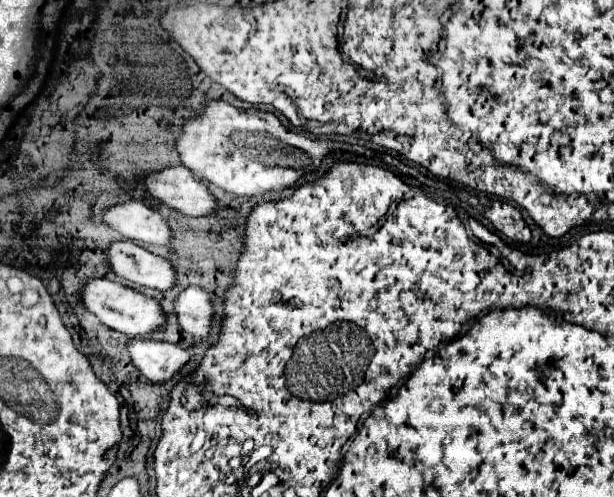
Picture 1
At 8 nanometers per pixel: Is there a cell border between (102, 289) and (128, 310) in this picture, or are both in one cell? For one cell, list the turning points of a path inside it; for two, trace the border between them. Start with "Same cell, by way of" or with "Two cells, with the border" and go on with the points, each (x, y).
Same cell, by way of (114, 300)

